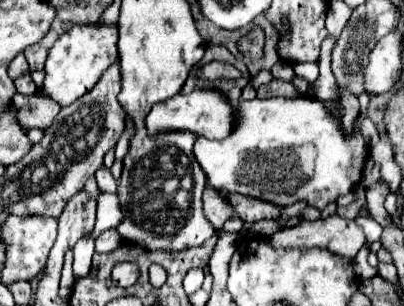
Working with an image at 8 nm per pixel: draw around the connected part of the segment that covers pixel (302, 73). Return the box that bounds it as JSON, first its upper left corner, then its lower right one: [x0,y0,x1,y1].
[293,63,319,83]

